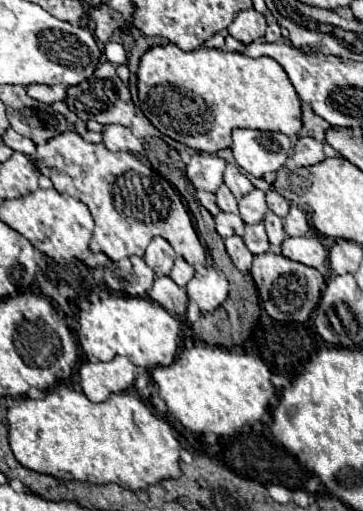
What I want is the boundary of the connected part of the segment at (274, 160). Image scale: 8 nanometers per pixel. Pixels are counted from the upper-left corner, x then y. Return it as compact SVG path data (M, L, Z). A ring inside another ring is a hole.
M233 129L231 151L235 161L251 175L275 173L289 159L293 143L287 135L257 129Z

